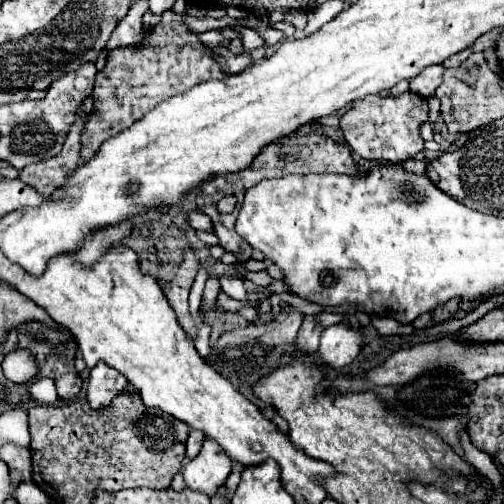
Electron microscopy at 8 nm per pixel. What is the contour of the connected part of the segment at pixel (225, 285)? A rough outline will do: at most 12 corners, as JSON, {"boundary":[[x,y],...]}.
{"boundary":[[222,275],[220,287],[232,299],[246,299],[238,275]]}

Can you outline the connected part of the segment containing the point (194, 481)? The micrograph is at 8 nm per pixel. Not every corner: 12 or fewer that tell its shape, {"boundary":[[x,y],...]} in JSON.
{"boundary":[[214,439],[182,465],[190,489],[212,497],[232,461]]}

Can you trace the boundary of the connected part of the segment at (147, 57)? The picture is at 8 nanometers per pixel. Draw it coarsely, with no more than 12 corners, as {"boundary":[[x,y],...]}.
{"boundary":[[164,11],[96,75],[80,163],[160,101],[224,79]]}

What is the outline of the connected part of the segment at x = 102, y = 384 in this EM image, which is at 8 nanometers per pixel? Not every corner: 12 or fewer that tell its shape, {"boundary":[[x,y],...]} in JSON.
{"boundary":[[96,363],[88,377],[88,403],[104,409],[128,385],[106,363]]}

